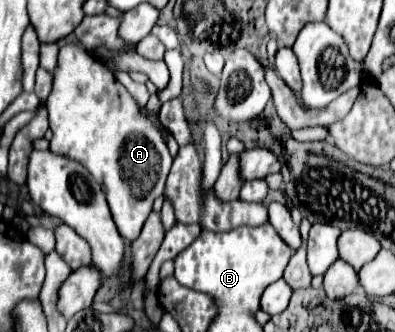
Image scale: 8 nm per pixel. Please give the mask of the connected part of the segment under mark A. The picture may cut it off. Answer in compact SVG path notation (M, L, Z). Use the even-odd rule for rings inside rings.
M82 45L60 47L46 109L52 129L50 151L78 161L92 173L104 189L120 235L128 241L136 239L154 199L162 195L172 167L172 155L162 133L150 123L146 111L128 89L114 79L106 65L90 57Z

